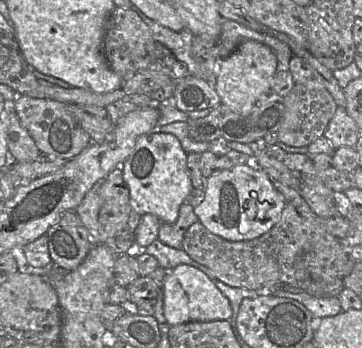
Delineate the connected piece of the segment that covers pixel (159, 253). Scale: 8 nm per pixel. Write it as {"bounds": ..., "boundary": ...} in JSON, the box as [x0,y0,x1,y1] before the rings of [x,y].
{"bounds":[127,239,216,281],"boundary":[[[158,239],[152,242],[147,248],[140,247],[134,243],[127,251],[128,256],[135,258],[138,258],[143,253],[154,256],[159,266],[165,269],[173,270],[178,265],[190,265],[204,272],[212,281],[216,278],[211,269],[194,261],[184,250],[167,246]]]}

